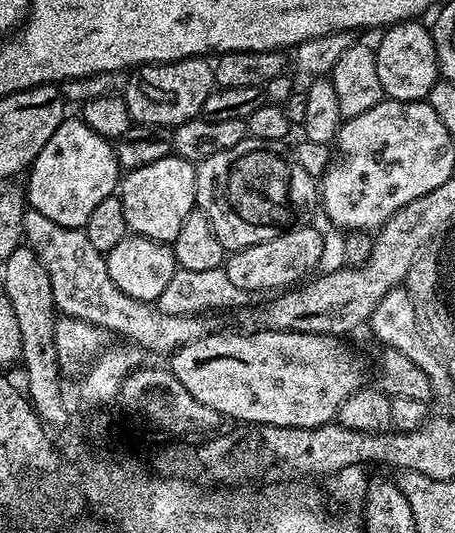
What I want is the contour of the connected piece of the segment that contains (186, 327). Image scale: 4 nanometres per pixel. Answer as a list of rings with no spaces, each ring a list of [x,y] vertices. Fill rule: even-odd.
[[[28,209],[24,216],[23,237],[26,245],[41,260],[53,288],[55,305],[64,315],[87,321],[111,334],[124,334],[127,337],[124,339],[144,351],[152,350],[153,353],[164,356],[174,354],[185,344],[208,333],[209,326],[202,322],[202,317],[194,314],[163,314],[152,303],[125,296],[125,292],[121,292],[121,288],[117,288],[109,276],[106,257],[97,252],[93,244],[89,244],[86,229],[74,230],[62,226],[49,220],[49,216],[41,216],[41,212]]]

